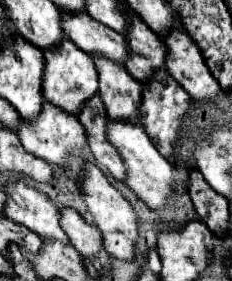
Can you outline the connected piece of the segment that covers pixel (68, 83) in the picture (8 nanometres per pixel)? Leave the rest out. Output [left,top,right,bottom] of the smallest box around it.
[43,40,99,116]

